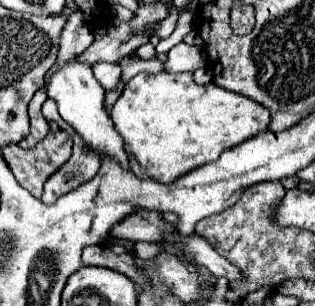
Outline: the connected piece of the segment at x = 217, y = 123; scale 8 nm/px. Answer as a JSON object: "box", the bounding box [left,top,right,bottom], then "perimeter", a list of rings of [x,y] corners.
{"box":[110,73,270,185],"perimeter":[[[138,73],[126,83],[126,89],[110,111],[110,117],[114,121],[116,131],[124,137],[126,151],[130,153],[130,171],[136,177],[150,177],[164,185],[190,173],[196,167],[216,161],[222,151],[236,147],[246,139],[266,131],[270,123],[270,113],[264,105],[254,103],[254,99],[246,99],[244,95],[238,95],[234,91],[226,91],[216,83],[198,85],[194,83],[192,73]]]}

